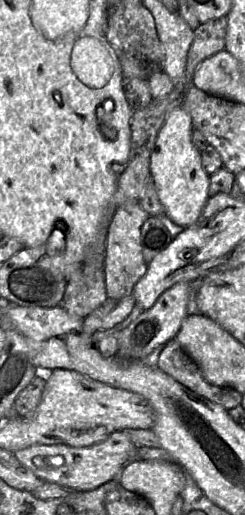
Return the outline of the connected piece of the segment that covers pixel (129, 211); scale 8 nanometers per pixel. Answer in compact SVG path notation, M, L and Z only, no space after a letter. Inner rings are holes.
M129 200L116 210L108 228L103 265L107 298L120 299L130 294L135 284L146 273L148 263L142 253L141 227L149 216L138 200Z

